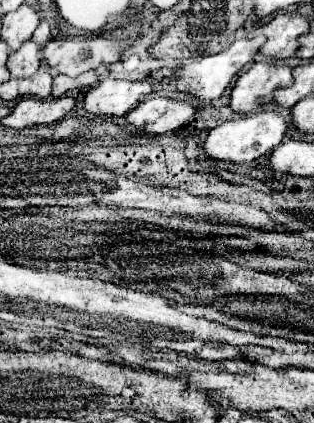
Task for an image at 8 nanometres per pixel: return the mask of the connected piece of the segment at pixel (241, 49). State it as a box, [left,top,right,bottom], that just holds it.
[177,37,265,101]

